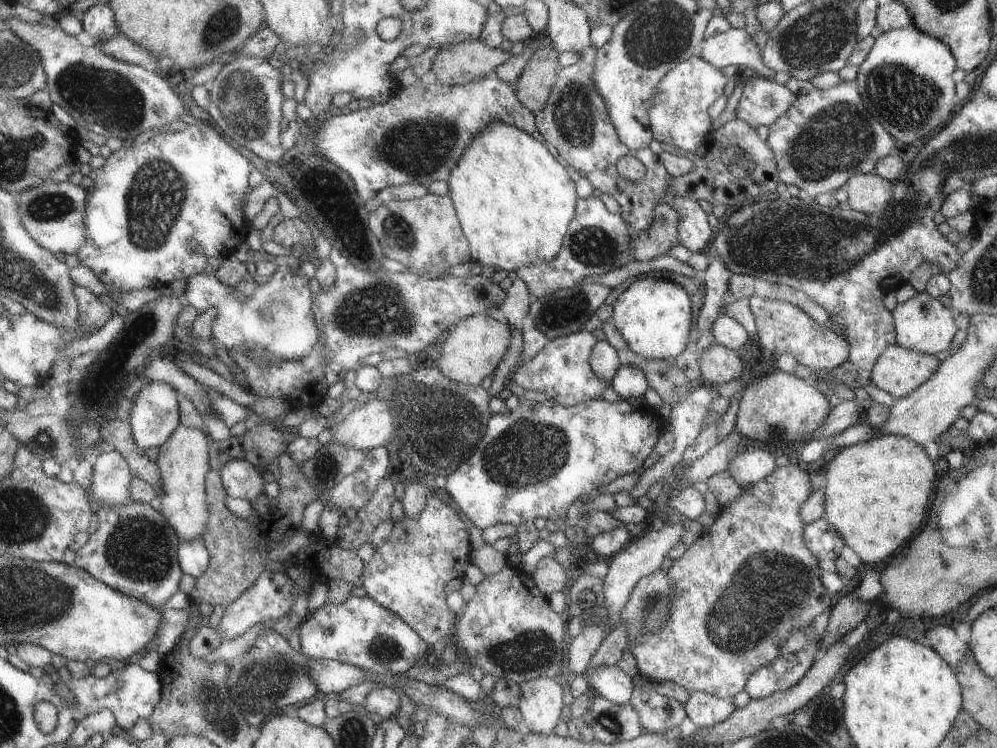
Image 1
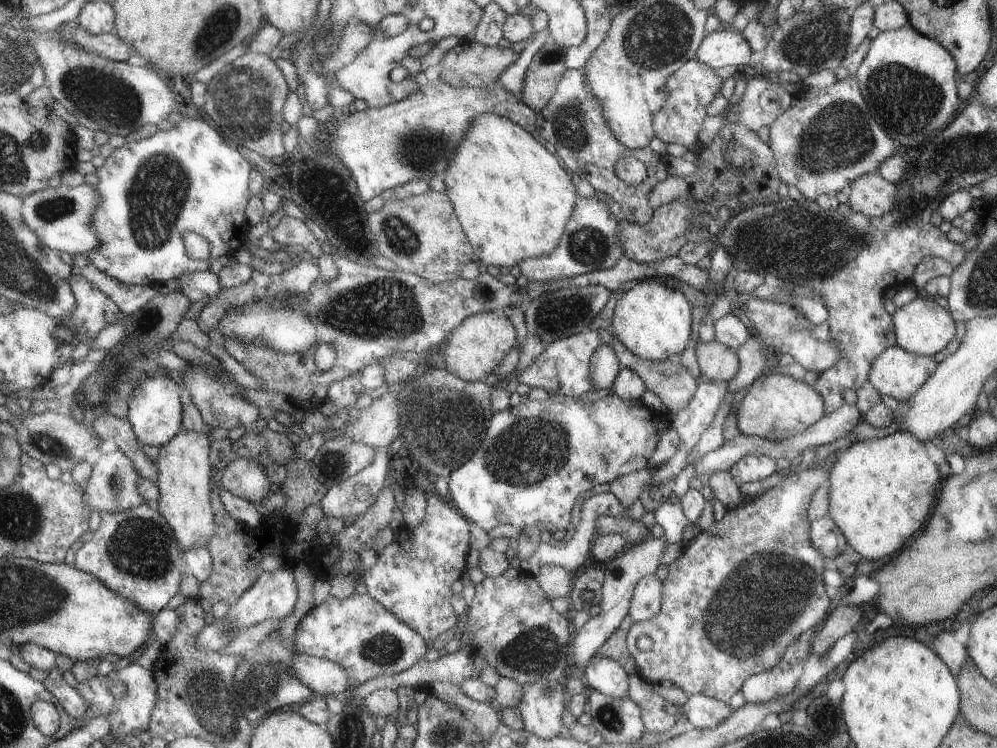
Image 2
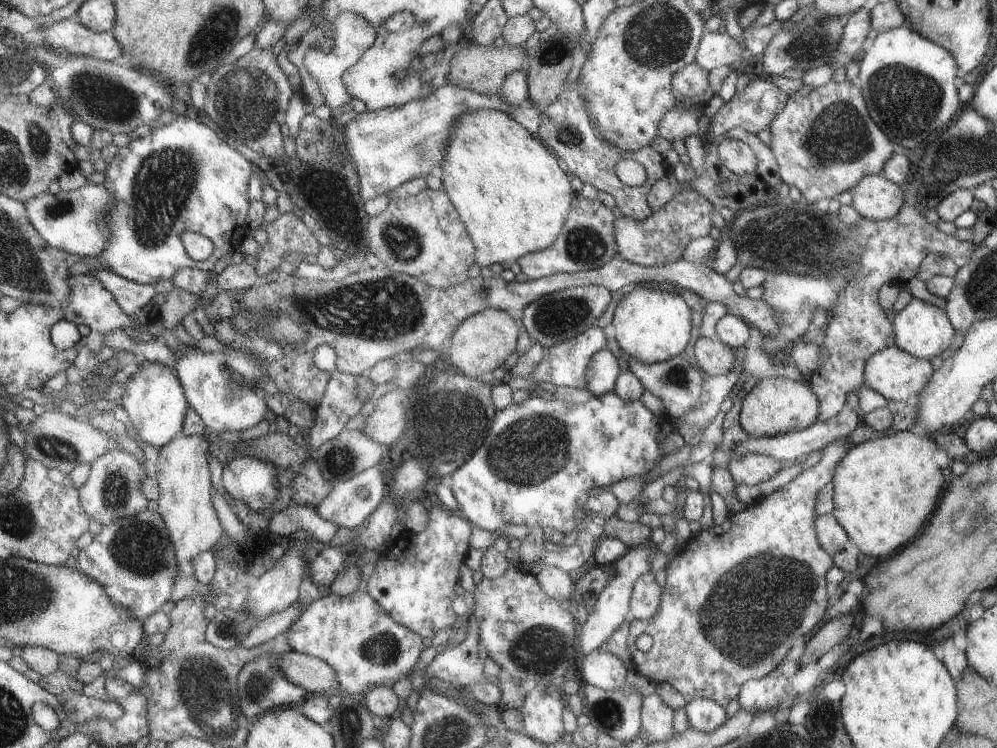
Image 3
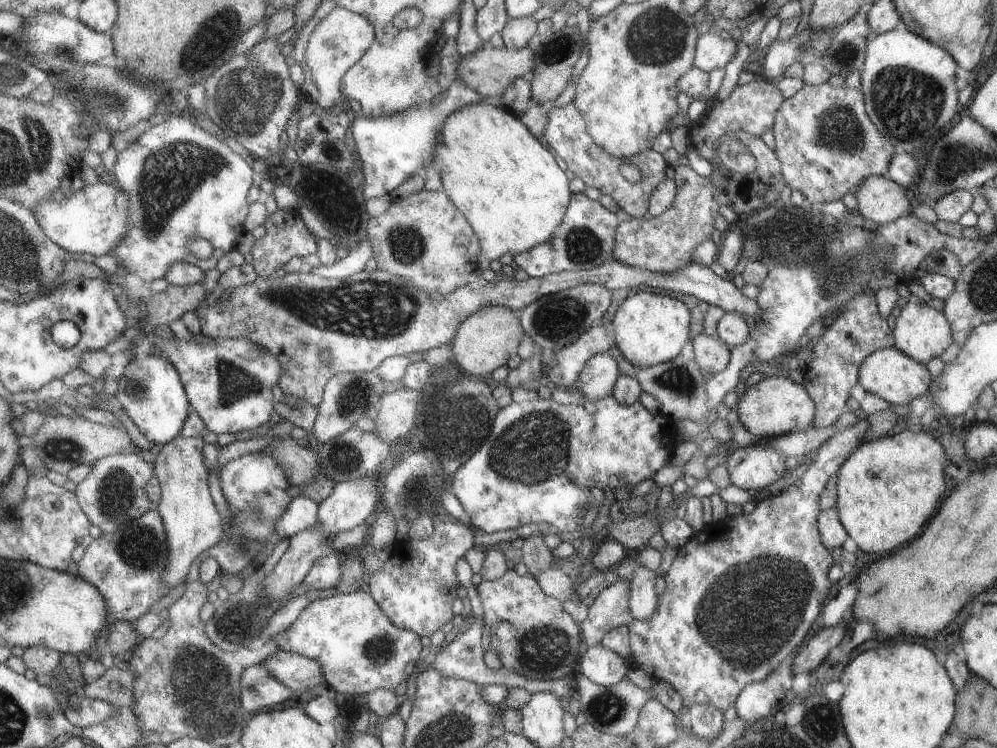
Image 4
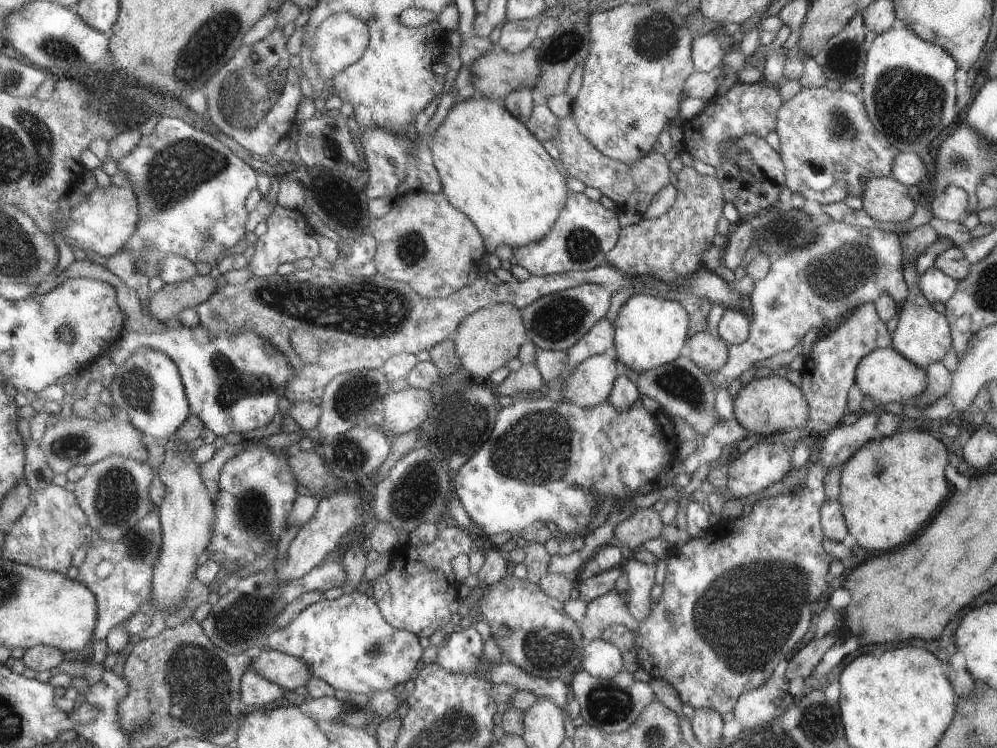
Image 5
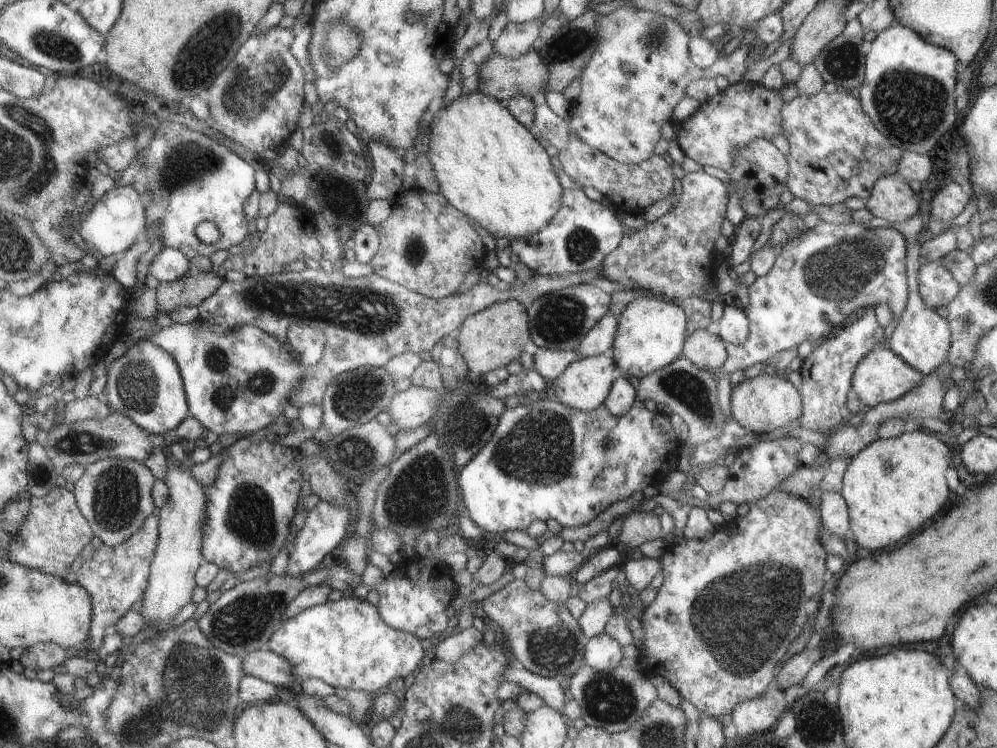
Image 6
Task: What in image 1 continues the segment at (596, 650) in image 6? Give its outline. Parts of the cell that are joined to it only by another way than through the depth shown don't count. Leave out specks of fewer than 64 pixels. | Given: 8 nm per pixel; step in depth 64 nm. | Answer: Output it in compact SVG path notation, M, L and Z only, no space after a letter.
M600 666L588 673L587 679L591 694L600 695L618 706L630 702L634 690L633 679L618 666Z

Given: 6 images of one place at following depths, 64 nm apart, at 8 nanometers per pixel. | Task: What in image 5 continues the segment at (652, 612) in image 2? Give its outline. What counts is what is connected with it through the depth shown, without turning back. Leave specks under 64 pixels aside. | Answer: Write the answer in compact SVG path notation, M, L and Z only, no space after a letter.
M632 560L623 564L626 578L628 578L628 611L636 621L647 618L654 602L650 594L655 586L656 564L645 564Z

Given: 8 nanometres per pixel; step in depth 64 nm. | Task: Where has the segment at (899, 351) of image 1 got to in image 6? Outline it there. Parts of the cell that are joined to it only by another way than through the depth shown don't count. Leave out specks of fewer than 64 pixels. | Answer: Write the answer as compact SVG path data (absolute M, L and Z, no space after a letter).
M873 348L856 366L853 378L852 389L856 392L860 402L866 406L876 406L880 403L894 402L914 390L922 384L925 374L918 372L916 368L906 364L898 354L894 354L889 348Z

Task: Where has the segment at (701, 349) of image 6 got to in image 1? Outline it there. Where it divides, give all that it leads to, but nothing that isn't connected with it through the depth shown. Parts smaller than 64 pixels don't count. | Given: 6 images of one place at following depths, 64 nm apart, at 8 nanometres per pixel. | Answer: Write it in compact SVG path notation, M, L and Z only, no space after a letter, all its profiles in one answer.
M715 341L699 354L701 380L712 386L722 385L743 374L744 363L734 349Z

